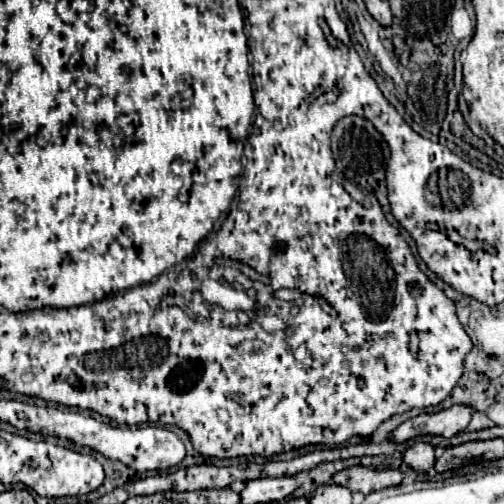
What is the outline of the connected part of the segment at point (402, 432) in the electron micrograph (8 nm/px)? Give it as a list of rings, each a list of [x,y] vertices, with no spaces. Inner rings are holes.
[[[452,405],[450,409],[442,409],[438,413],[424,413],[424,415],[412,417],[394,431],[394,441],[402,443],[418,435],[454,437],[456,433],[468,427],[472,413],[474,409],[470,405]]]

